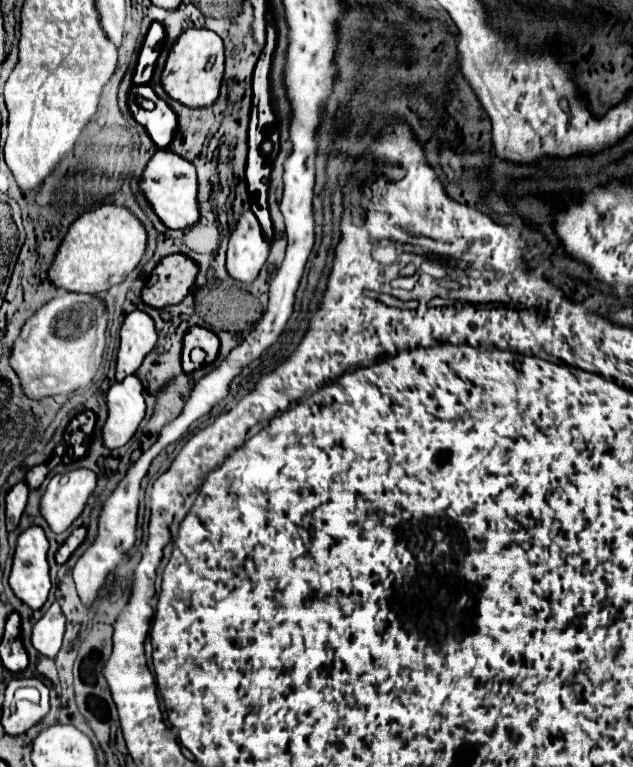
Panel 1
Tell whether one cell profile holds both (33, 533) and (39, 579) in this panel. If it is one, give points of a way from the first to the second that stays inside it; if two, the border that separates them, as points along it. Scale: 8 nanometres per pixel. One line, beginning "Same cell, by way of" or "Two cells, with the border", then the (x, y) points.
Same cell, by way of (39, 541)

